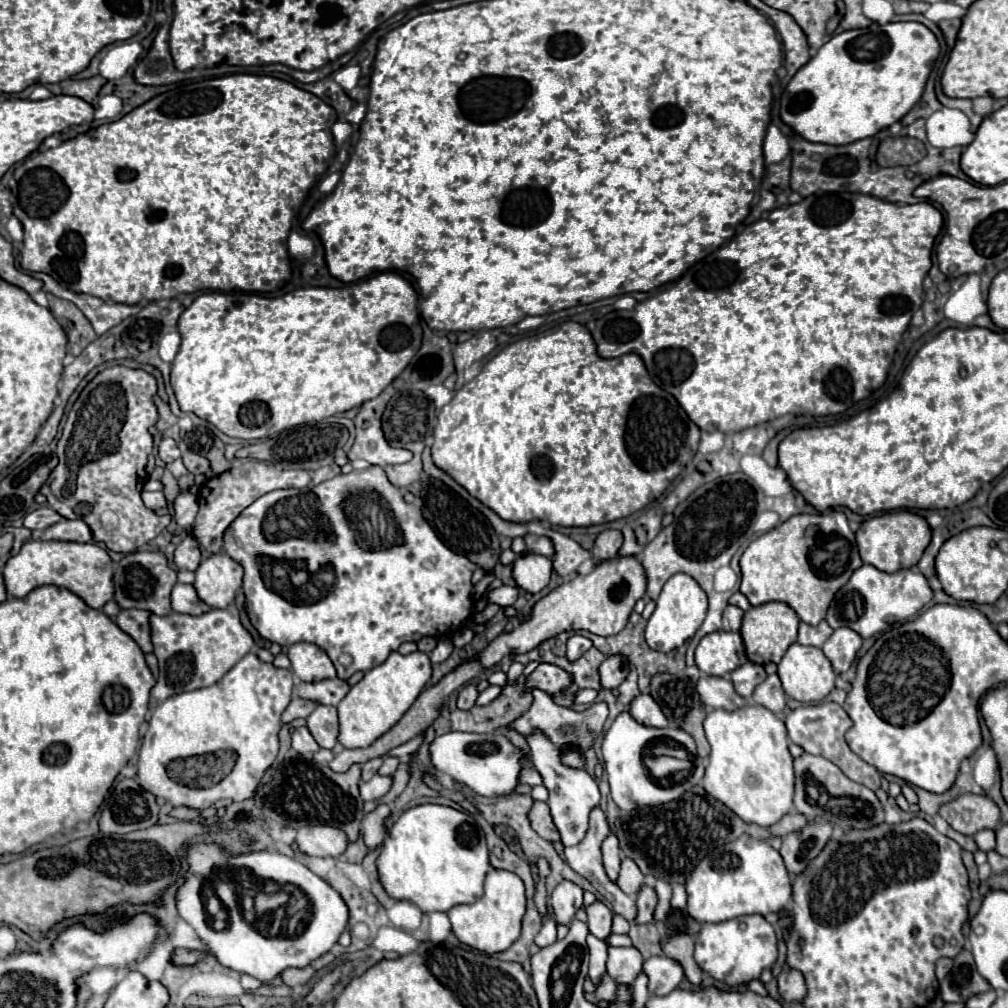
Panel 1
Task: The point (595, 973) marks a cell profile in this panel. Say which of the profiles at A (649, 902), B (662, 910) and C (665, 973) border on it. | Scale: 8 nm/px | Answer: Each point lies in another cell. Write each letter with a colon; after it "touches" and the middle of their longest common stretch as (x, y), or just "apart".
A: apart
B: apart
C: apart

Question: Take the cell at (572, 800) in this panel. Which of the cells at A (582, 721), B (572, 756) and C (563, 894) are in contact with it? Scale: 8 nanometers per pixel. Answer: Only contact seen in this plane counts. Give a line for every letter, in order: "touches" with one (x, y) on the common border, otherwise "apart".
A: touches (545, 735)
B: touches (568, 764)
C: apart

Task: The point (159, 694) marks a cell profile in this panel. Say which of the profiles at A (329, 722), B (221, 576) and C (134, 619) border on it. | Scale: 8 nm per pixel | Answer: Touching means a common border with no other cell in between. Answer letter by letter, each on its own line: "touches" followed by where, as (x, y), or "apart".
A: apart
B: touches (223, 608)
C: touches (150, 632)

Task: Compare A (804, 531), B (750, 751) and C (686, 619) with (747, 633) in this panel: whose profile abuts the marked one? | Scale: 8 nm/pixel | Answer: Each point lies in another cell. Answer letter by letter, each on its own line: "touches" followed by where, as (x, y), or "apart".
A: touches (780, 602)
B: apart
C: apart

